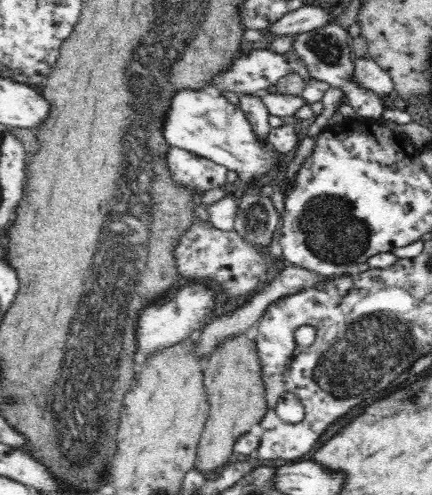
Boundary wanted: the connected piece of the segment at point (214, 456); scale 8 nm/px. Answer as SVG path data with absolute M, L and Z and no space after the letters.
M246 335L230 338L222 342L212 355L202 370L209 414L193 462L193 469L206 477L216 475L226 464L230 464L238 438L260 425L267 411L261 366L253 340Z

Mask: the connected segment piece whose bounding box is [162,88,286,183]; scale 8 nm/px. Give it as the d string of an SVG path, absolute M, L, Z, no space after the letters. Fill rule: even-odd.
M202 88L182 89L173 95L164 118L162 134L169 146L208 158L228 170L236 170L240 174L239 179L249 183L262 176L271 177L280 166L284 166L286 159L276 155L270 144L258 143L258 138L242 108L234 106L222 95L212 96Z

